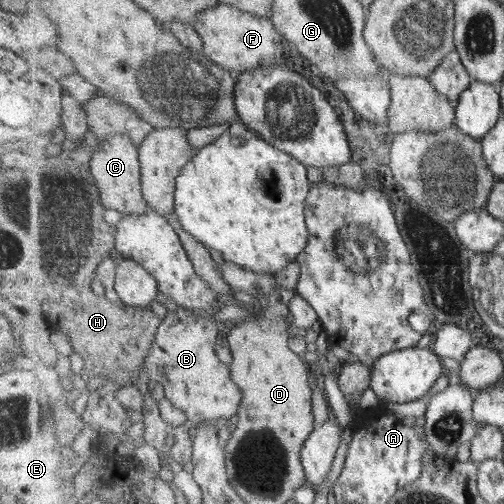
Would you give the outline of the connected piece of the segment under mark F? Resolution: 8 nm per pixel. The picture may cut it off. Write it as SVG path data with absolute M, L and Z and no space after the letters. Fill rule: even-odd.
M221 3L201 11L194 28L203 40L204 54L235 77L263 65L285 65L286 41L272 19L243 11L229 3Z

